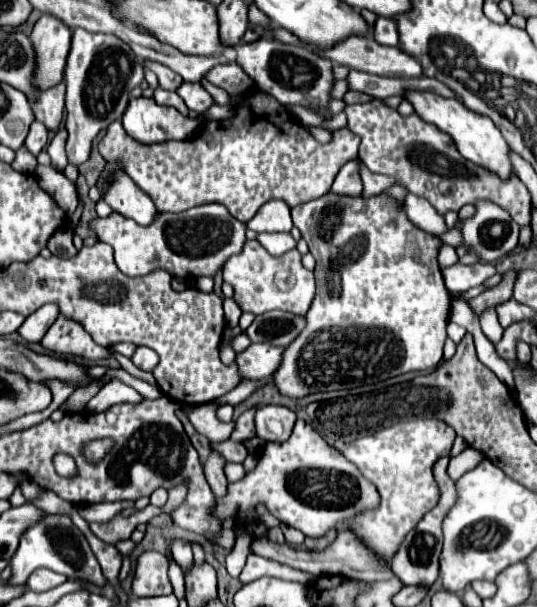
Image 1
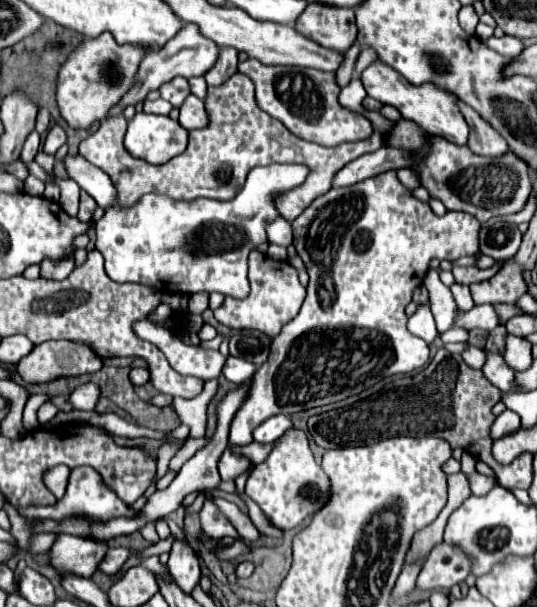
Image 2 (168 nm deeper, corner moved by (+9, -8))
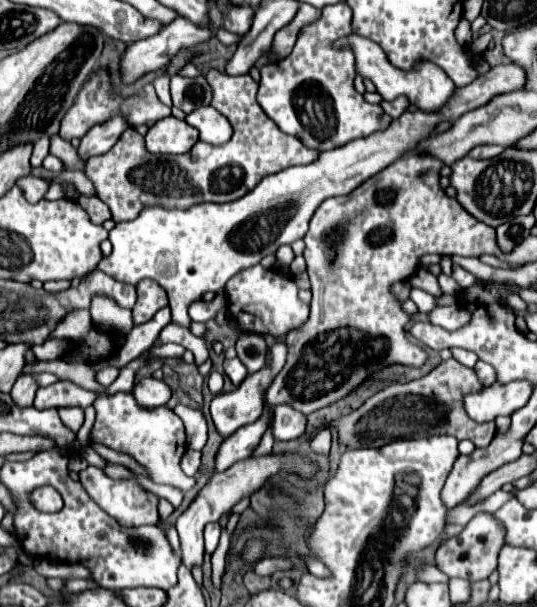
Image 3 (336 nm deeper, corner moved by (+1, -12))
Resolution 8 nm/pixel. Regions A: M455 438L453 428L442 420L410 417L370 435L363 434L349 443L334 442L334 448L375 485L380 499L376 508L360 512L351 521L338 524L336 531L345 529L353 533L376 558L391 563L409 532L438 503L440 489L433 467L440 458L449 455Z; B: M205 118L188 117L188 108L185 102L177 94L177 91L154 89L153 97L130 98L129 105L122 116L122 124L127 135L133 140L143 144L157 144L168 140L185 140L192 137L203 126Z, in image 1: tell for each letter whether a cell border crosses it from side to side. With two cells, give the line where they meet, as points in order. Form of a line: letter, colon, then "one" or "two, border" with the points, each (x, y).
A: one
B: two, border (151, 97), (157, 103), (174, 107), (182, 115), (187, 116)

